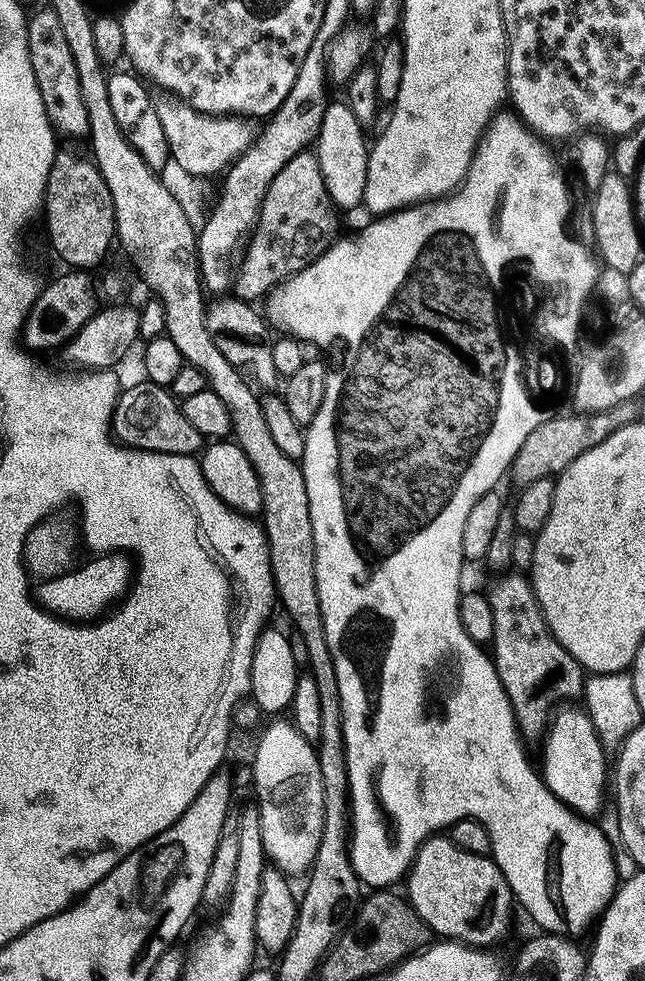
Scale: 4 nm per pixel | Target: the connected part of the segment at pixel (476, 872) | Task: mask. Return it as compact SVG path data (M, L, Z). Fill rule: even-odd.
M444 834L428 837L420 845L416 856L412 860L412 866L406 877L406 899L412 905L412 909L432 927L437 937L447 938L452 942L471 944L481 950L489 946L496 946L500 939L508 932L512 924L512 906L514 897L502 870L496 865L491 855L468 853Z

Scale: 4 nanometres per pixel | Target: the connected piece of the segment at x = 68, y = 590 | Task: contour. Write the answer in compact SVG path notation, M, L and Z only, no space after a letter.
M125 553L96 554L84 565L73 567L61 576L44 578L35 585L34 599L41 608L73 622L91 622L107 613L128 595L134 579L134 564Z

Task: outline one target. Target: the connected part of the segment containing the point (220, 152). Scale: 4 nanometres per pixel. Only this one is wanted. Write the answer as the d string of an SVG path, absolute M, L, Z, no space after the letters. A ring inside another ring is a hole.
M161 95L161 99L155 101L158 119L162 122L165 130L166 142L169 143L169 154L174 162L186 170L187 173L203 178L210 176L219 177L231 168L232 163L254 143L254 132L247 119L238 116L207 116L205 112L195 112L194 109L185 104L183 100L173 98L171 95Z

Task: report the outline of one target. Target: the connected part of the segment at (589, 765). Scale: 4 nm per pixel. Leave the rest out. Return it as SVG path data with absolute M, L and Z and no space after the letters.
M568 706L557 711L549 723L543 744L541 769L544 784L548 789L560 794L603 790L606 782L607 753L593 728L592 719L581 707Z

